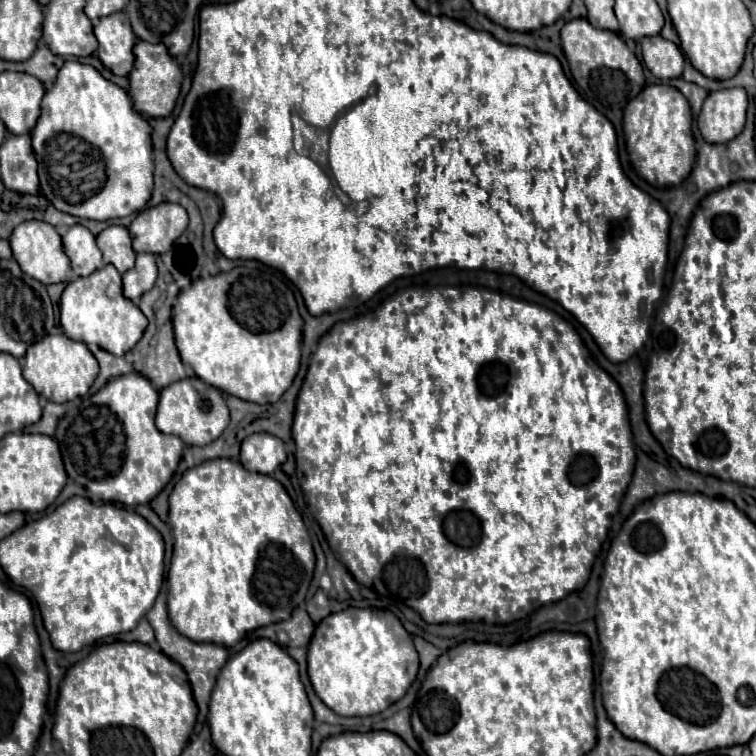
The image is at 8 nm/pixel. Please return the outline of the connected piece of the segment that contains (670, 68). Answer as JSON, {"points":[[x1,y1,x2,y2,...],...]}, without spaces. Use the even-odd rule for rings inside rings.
{"points":[[651,36,641,40,641,52,643,52,643,62,649,68,649,72,659,78,659,80,671,80,679,78,683,72,683,54,679,48,661,38,661,36]]}

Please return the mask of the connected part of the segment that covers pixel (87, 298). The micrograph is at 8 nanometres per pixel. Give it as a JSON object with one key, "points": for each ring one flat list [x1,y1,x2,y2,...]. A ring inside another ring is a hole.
{"points":[[103,266,101,270,83,278,75,278,67,284,61,296,61,326,63,332,73,340,97,344,113,356,123,356,141,340,147,328,147,318,129,298,123,296,121,274,115,270,115,266]]}

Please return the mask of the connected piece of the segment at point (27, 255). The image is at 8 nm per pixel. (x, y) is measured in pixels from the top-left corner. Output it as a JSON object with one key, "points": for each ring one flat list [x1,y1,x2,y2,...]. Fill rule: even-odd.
{"points":[[31,220,31,222,23,222,19,226,15,226,15,230,9,236,9,244,11,244,11,252,13,252,13,260,19,264,19,268,29,274,31,278,47,284,59,284,59,282,69,282,69,268,71,268,71,260,63,250,63,242,61,236,57,234,57,230,47,224,47,222,39,222,39,220]]}

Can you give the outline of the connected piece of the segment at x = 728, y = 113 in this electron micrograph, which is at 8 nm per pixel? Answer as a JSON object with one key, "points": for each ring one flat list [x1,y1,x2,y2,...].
{"points":[[743,88,717,90,703,102,697,126,709,144,723,144,741,134,747,114,747,94]]}

